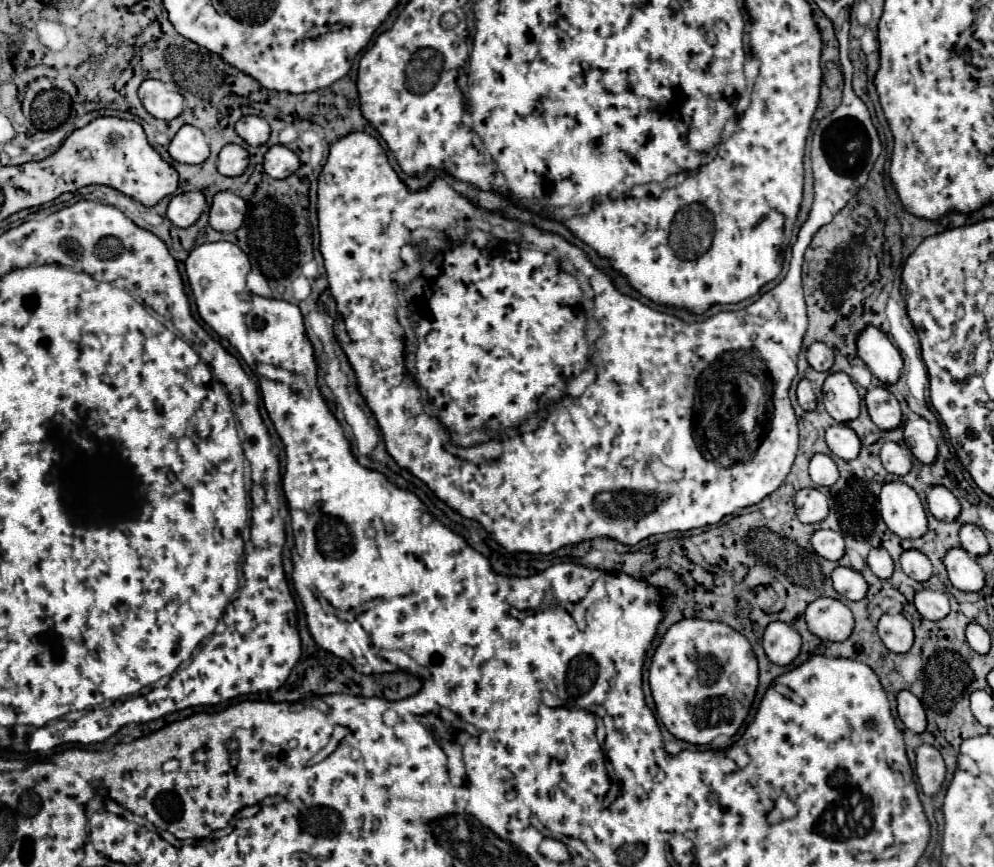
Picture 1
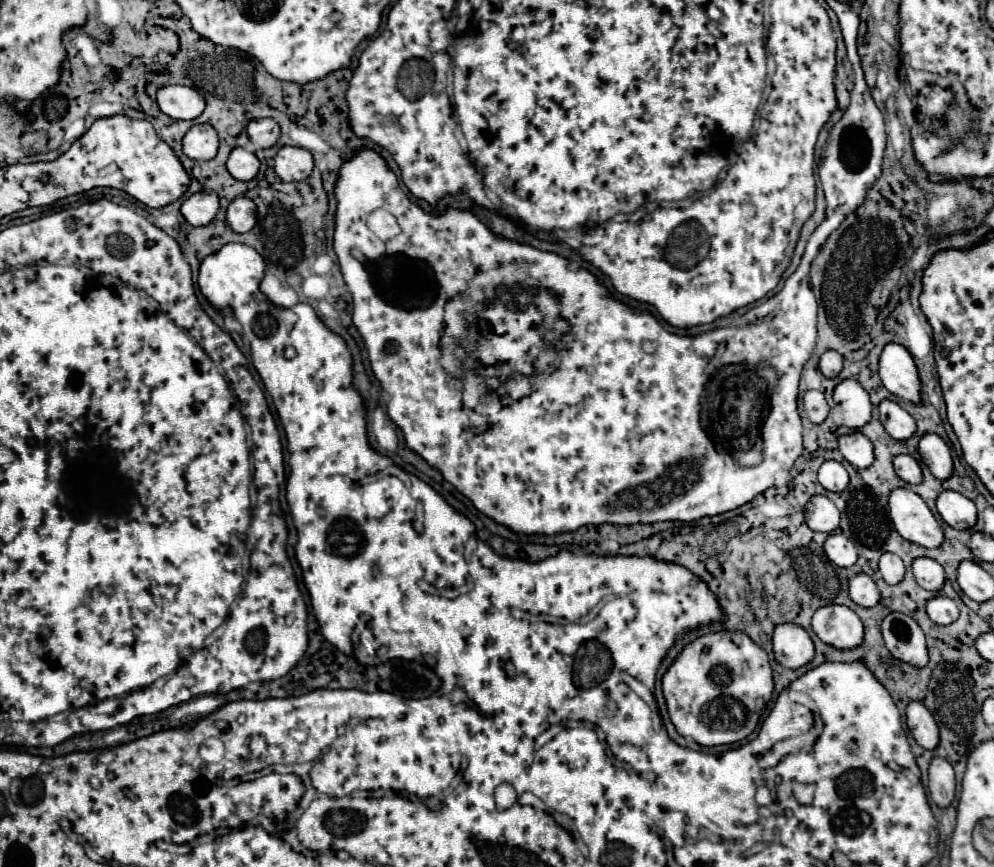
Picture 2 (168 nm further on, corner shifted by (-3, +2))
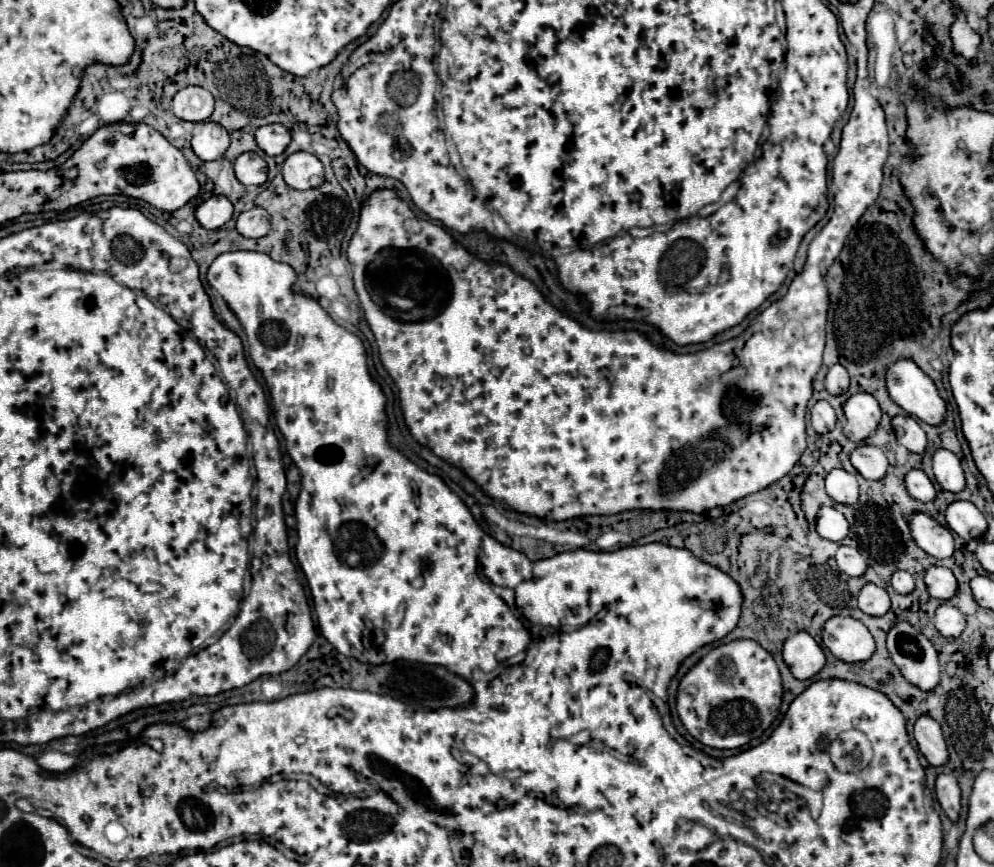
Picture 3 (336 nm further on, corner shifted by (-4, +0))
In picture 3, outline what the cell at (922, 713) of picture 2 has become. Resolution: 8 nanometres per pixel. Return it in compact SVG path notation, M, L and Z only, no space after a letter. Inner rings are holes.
M921 716L915 722L915 732L913 734L915 734L915 740L917 740L917 746L919 746L921 754L929 760L929 764L943 766L947 762L949 752L947 752L943 732L931 716Z

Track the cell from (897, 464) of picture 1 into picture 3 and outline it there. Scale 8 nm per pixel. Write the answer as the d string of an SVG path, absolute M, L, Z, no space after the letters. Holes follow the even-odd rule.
M911 470L905 476L905 484L907 484L907 490L913 498L917 498L925 504L935 500L935 488L923 470Z

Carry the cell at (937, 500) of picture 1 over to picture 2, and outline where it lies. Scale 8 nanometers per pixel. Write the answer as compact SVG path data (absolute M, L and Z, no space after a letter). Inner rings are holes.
M954 490L940 492L936 500L936 508L942 520L956 530L966 530L976 524L976 506L960 492Z

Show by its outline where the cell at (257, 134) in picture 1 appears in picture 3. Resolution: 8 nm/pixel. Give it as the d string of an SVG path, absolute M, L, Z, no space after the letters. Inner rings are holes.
M269 124L259 128L255 134L255 140L261 150L265 150L267 156L279 156L285 152L285 148L291 142L291 134L283 124Z

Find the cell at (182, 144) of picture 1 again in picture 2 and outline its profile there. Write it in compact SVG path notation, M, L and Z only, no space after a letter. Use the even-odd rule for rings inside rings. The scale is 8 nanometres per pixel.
M210 124L192 126L182 140L182 152L192 160L212 160L218 152L216 130Z

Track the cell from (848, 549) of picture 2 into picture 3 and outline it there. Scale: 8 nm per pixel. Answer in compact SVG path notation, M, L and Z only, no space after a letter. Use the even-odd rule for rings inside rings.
M841 546L837 550L835 560L839 564L839 570L847 576L863 576L867 570L867 560L851 546Z

